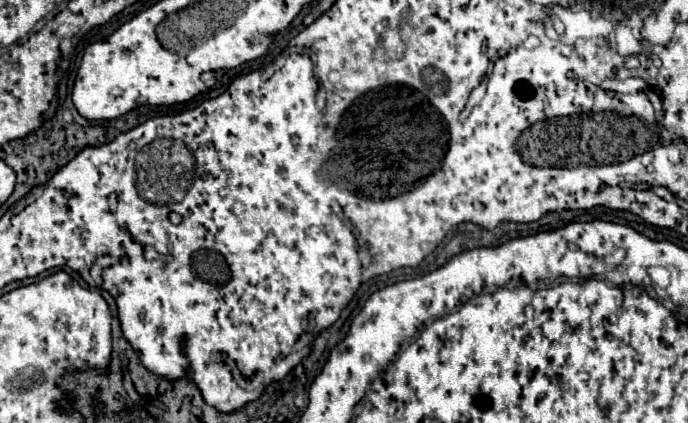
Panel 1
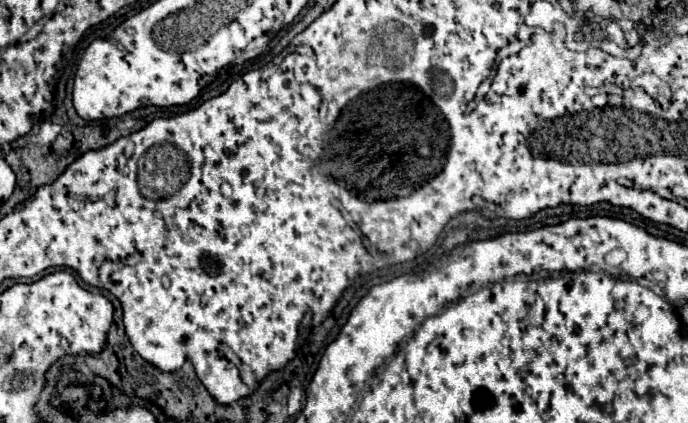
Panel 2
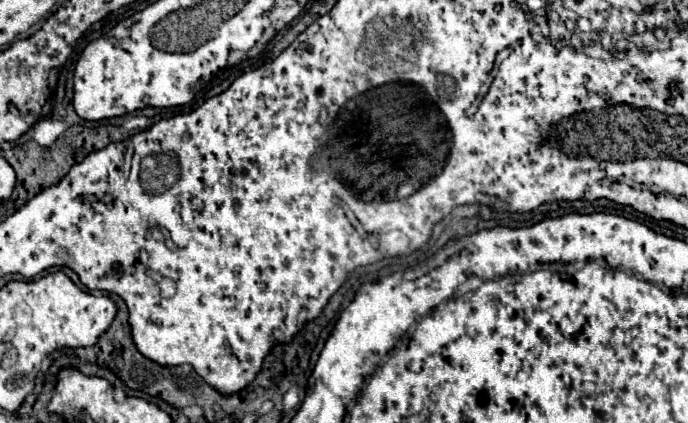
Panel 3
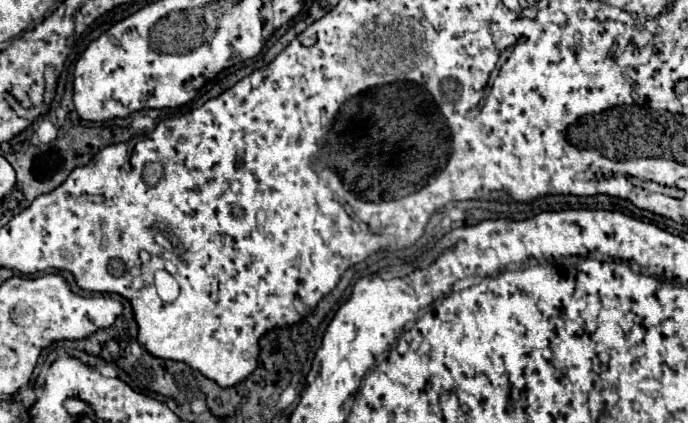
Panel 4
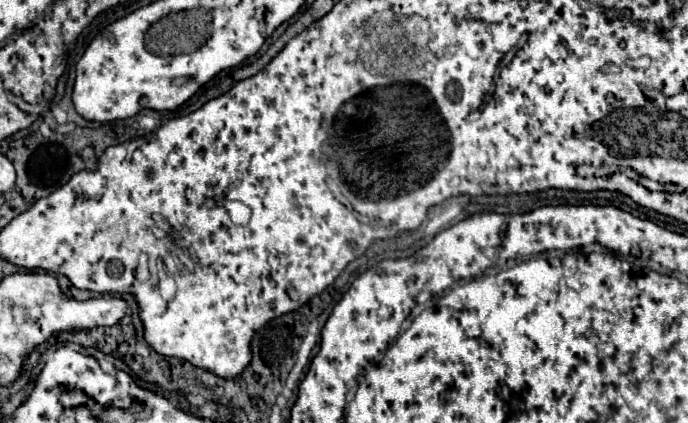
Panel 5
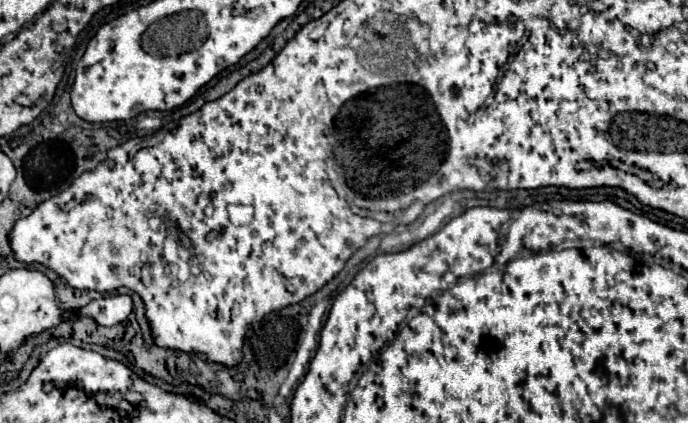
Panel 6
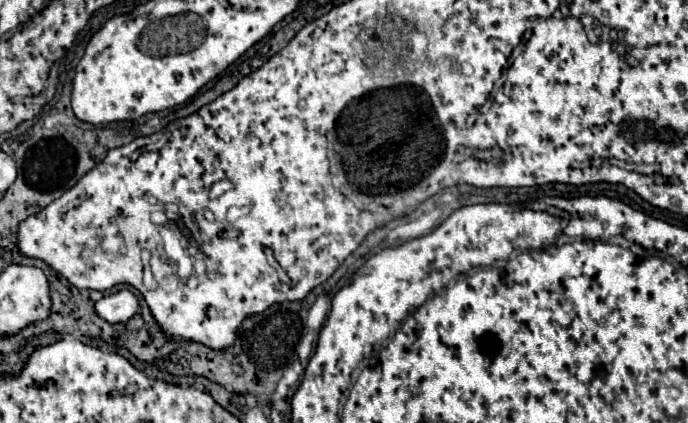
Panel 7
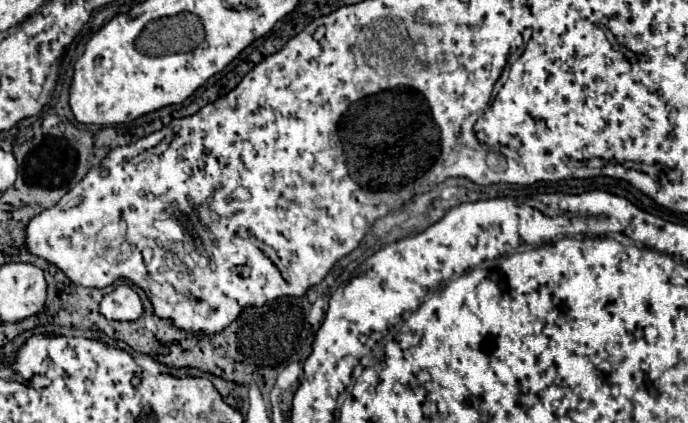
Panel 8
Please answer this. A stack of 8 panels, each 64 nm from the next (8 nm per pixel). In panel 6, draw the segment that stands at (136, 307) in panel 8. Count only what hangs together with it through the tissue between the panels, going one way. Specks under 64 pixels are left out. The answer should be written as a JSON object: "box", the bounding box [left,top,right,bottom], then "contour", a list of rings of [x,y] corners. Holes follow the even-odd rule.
{"box":[78,294,132,326],"contour":[[[126,294],[104,296],[100,300],[92,300],[84,308],[78,310],[78,316],[88,316],[102,326],[114,326],[124,322],[132,312],[132,300]]]}

